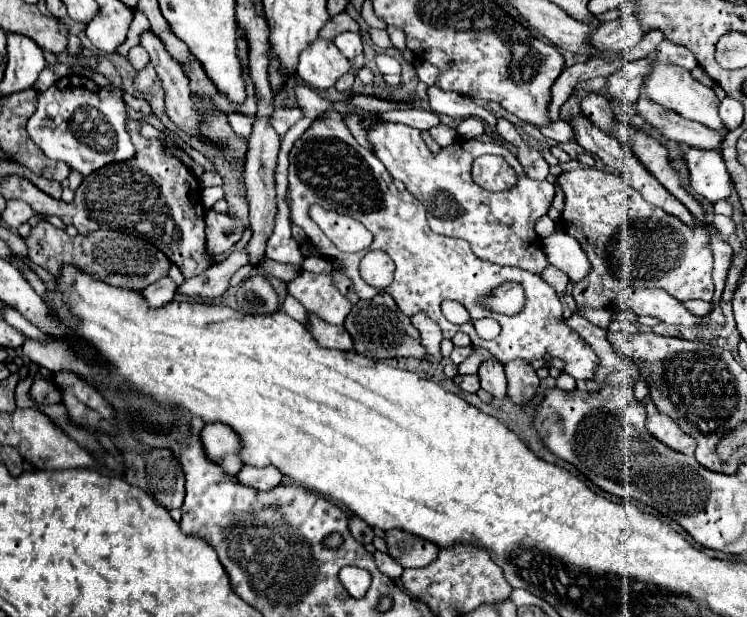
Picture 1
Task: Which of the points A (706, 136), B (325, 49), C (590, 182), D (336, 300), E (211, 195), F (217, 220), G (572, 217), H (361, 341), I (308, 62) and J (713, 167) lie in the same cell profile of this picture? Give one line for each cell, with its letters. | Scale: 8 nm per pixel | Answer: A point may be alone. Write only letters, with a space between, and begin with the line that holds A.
A
B I
C G
D
E
F
H
J

